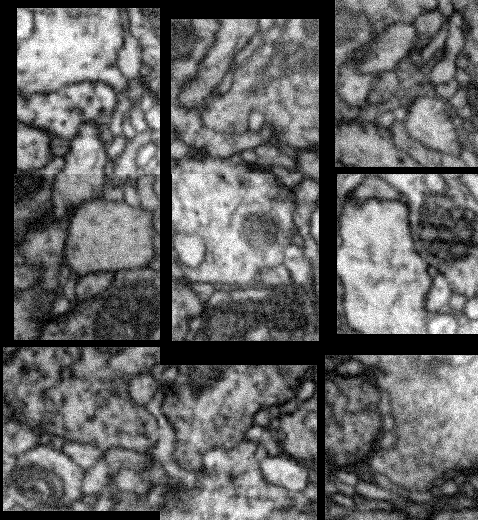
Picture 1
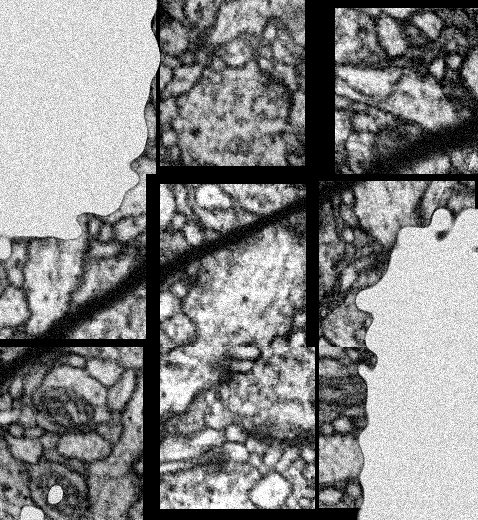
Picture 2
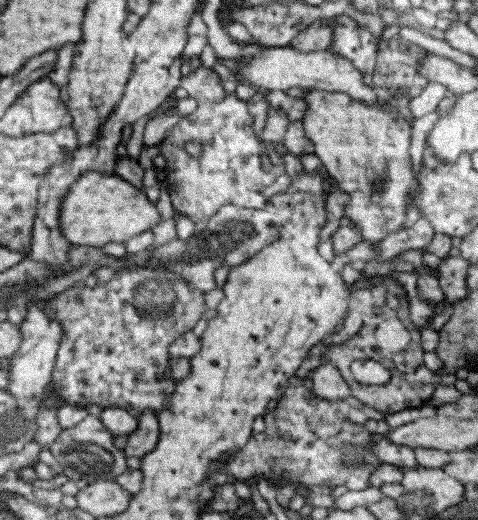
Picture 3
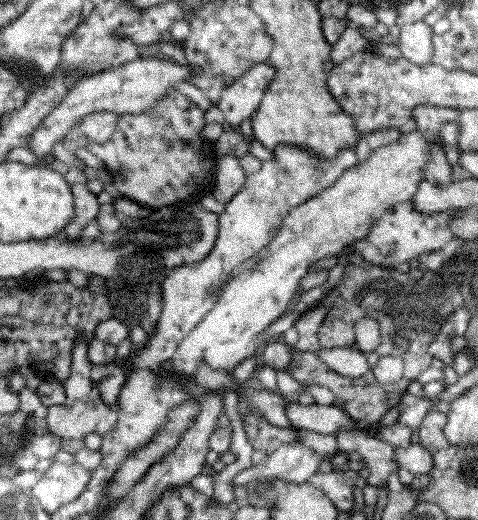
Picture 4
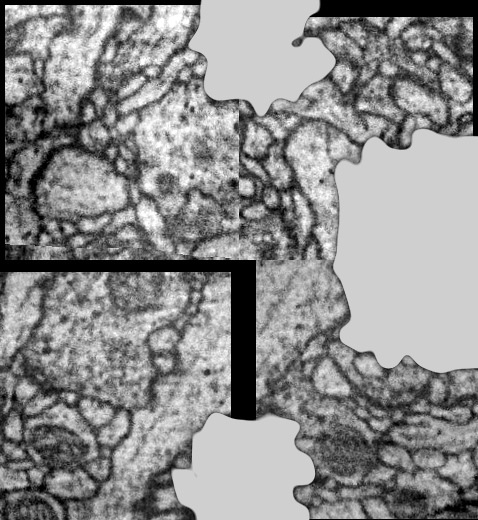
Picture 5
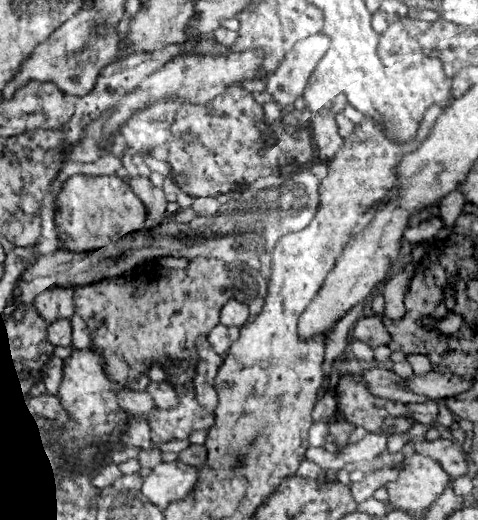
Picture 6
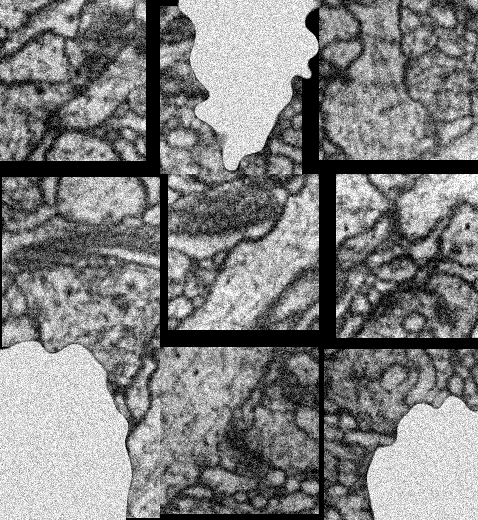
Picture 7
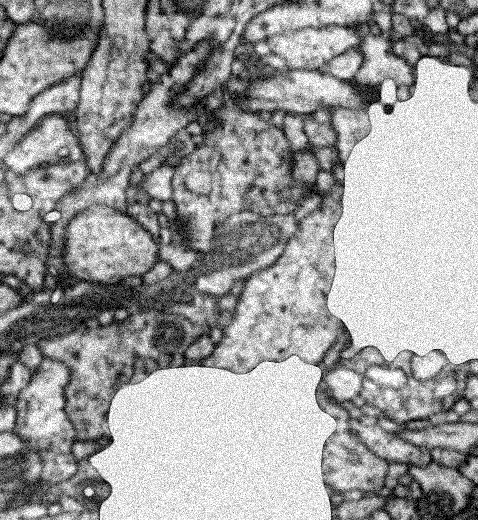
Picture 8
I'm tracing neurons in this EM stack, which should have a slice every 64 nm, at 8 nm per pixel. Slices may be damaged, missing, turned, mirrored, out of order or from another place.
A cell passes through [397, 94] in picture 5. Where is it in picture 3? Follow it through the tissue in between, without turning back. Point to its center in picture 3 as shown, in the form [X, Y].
[437, 70]

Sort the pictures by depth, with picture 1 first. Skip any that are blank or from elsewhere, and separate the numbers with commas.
1, 2, 5, 3, 8, 7, 6, 4

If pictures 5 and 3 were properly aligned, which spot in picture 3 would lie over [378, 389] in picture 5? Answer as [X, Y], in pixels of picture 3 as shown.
[381, 393]

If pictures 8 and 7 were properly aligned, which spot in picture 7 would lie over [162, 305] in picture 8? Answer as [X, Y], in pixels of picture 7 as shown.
[151, 253]

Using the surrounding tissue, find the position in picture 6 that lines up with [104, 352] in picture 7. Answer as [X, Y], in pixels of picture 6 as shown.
[165, 359]

